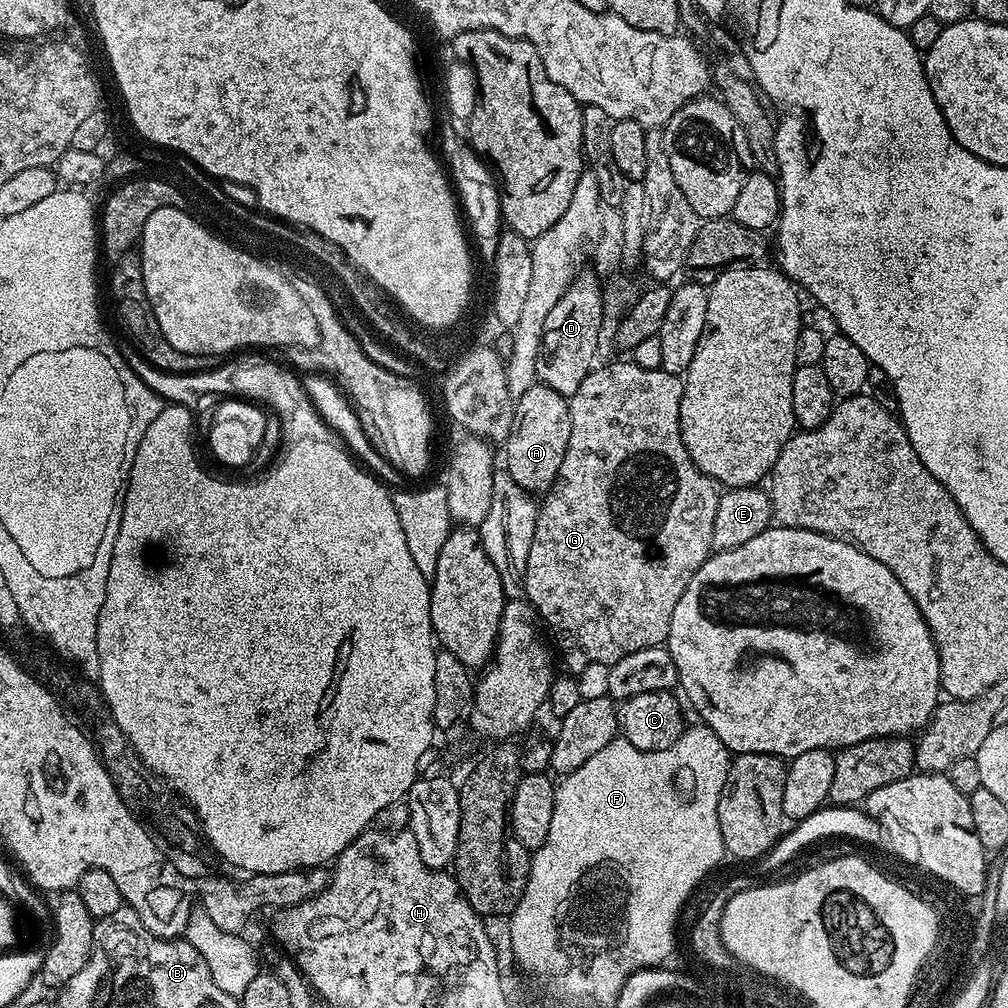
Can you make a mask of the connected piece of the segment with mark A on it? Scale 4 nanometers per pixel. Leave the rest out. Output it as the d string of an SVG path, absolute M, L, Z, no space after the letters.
M538 382L517 397L514 404L511 432L504 441L507 475L529 494L547 493L558 478L558 470L562 470L562 458L566 458L566 446L569 442L568 400Z

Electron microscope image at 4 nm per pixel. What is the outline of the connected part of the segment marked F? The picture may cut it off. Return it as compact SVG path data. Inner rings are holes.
M707 726L699 727L685 727L673 745L657 752L638 750L623 738L611 740L606 746L602 746L602 750L598 750L598 754L594 754L594 758L582 762L578 770L567 773L561 779L564 781L556 784L554 819L550 821L550 834L546 834L546 842L542 842L542 846L535 849L531 857L528 873L532 875L532 883L524 888L520 901L516 903L516 909L512 911L507 921L512 956L521 969L536 968L536 964L568 964L568 956L564 956L564 952L568 952L568 944L576 940L576 932L604 932L604 936L612 936L612 932L620 932L616 940L632 948L632 960L628 960L628 964L649 964L649 961L660 960L660 957L668 952L673 931L678 927L678 923L673 919L677 907L689 903L688 895L699 886L700 879L726 856L722 830L718 822L718 802L722 794L722 786L728 777L730 753L724 747L724 743Z

